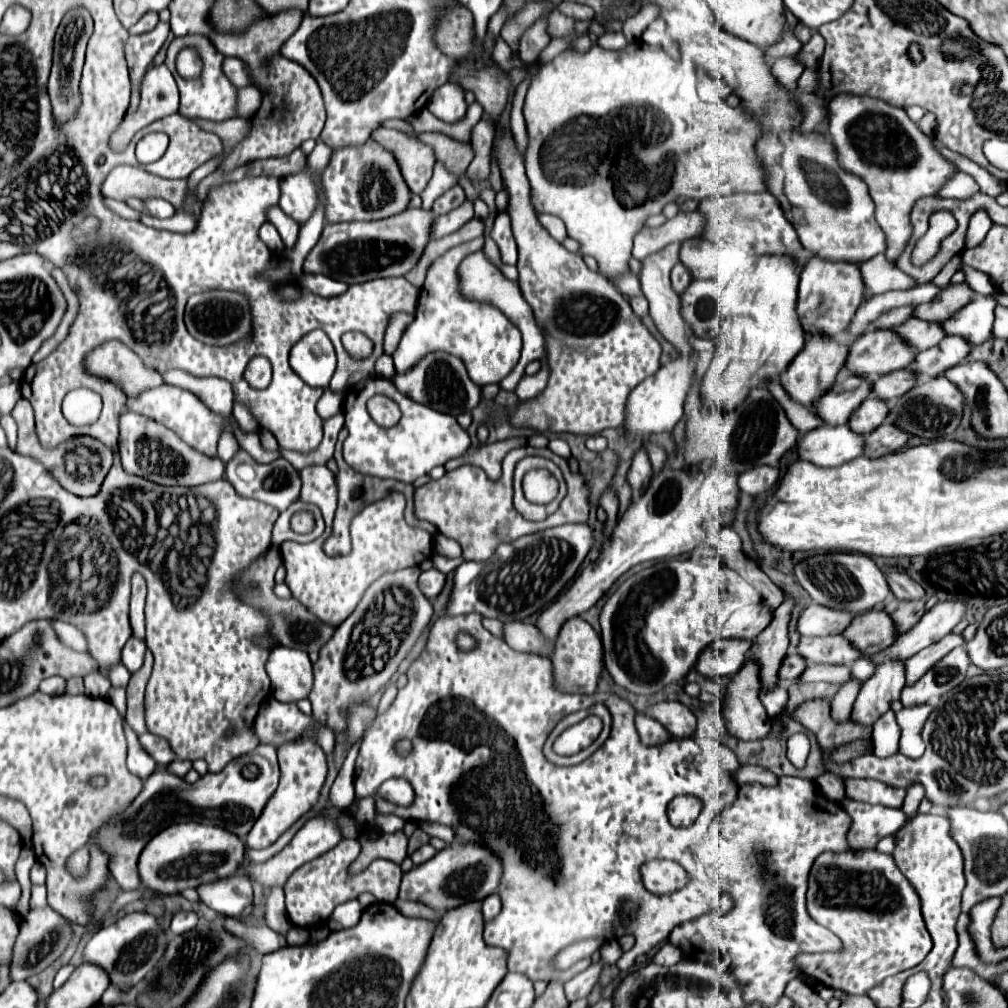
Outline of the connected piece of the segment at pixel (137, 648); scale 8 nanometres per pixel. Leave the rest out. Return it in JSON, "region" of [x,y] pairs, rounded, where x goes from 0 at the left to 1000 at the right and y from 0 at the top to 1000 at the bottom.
{"region":[[[129,633],[123,643],[121,643],[121,659],[129,665],[129,667],[135,667],[139,665],[141,657],[143,657],[143,647],[145,647],[145,639],[143,635],[137,635],[137,633]]]}

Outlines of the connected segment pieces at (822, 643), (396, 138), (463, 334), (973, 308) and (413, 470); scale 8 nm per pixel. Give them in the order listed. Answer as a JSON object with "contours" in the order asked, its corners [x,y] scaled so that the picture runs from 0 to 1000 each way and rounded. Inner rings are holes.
{"contours":[[[[819,631],[819,633],[794,633],[792,649],[800,653],[802,659],[823,657],[823,659],[845,659],[853,653],[853,647],[841,639],[835,631]]],[[[373,127],[373,131],[369,131],[369,137],[393,155],[405,187],[411,192],[417,192],[429,177],[429,167],[433,161],[429,147],[397,129]]],[[[480,236],[454,242],[429,260],[417,290],[413,315],[403,325],[397,343],[389,351],[393,369],[405,369],[427,349],[444,349],[448,353],[454,353],[462,361],[466,377],[474,383],[496,381],[508,369],[508,365],[516,355],[514,325],[492,306],[476,300],[466,300],[458,296],[454,290],[454,280],[452,280],[454,262],[464,252],[476,248],[478,242]]],[[[966,294],[942,317],[935,319],[938,333],[952,333],[960,341],[970,343],[984,333],[984,310],[988,302],[982,294]]],[[[375,373],[345,385],[339,409],[345,425],[345,435],[341,438],[341,456],[357,470],[409,480],[413,474],[425,470],[431,462],[438,462],[444,456],[458,452],[466,444],[466,433],[456,425],[450,413],[431,409],[419,401],[411,401],[411,397],[399,393],[391,381]],[[371,391],[385,391],[397,403],[399,415],[391,425],[379,425],[367,415],[363,399]]]]}

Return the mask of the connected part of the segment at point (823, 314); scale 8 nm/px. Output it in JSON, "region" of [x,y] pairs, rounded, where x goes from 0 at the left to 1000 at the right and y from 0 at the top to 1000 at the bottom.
{"region":[[[808,254],[794,270],[792,280],[792,313],[800,329],[815,329],[829,333],[841,325],[849,306],[855,302],[857,280],[851,264],[843,260],[825,260]]]}

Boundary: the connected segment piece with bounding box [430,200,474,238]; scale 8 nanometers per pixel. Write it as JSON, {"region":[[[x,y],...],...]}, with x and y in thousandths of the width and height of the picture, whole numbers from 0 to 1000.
{"region":[[[462,198],[462,202],[458,202],[456,206],[444,210],[444,212],[438,212],[438,214],[433,214],[431,216],[431,222],[429,222],[429,230],[427,234],[429,236],[438,236],[438,234],[444,234],[448,230],[452,230],[456,224],[460,224],[464,218],[470,216],[470,206],[468,206],[468,200]]]}

